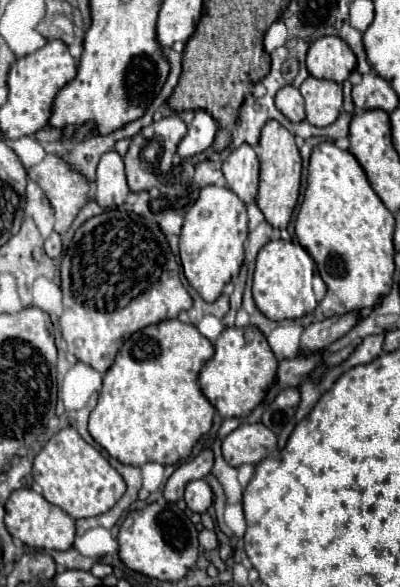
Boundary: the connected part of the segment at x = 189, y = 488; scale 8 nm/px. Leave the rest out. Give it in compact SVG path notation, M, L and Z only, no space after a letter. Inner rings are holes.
M204 479L190 481L190 485L186 485L184 501L186 501L188 509L192 509L196 513L204 513L210 507L210 503L212 503L212 489L210 489L210 485Z

